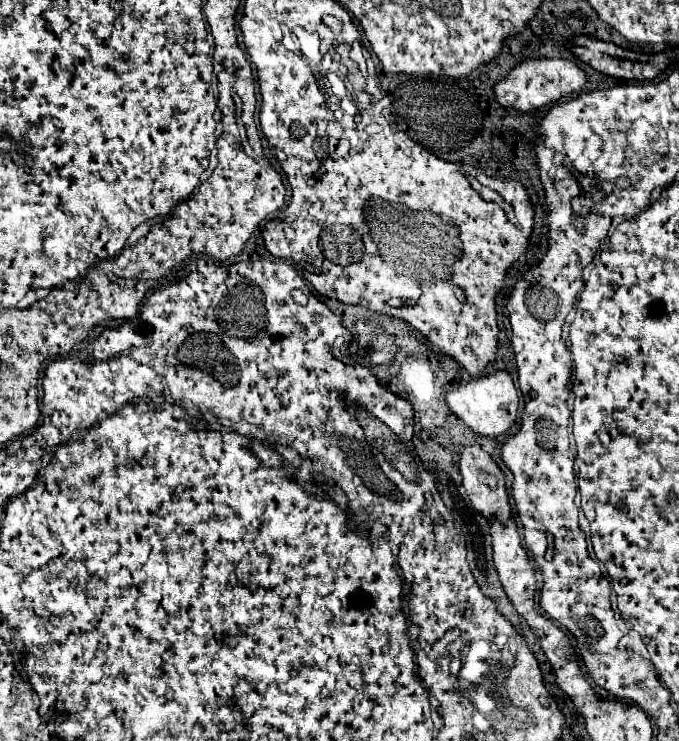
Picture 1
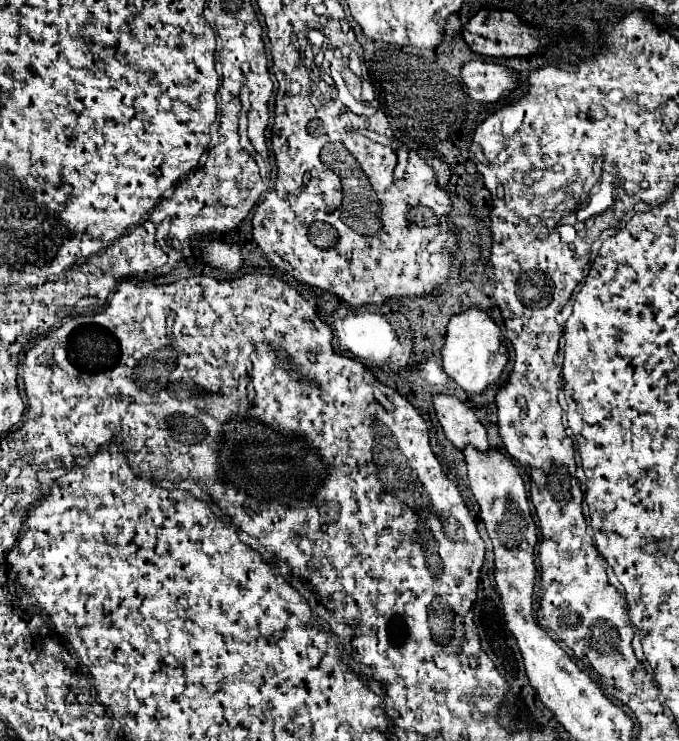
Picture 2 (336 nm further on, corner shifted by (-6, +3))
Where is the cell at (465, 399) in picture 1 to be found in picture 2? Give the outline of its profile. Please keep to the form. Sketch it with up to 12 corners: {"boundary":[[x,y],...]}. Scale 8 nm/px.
{"boundary":[[484,311],[454,315],[446,375],[466,393],[502,377],[510,353]]}

